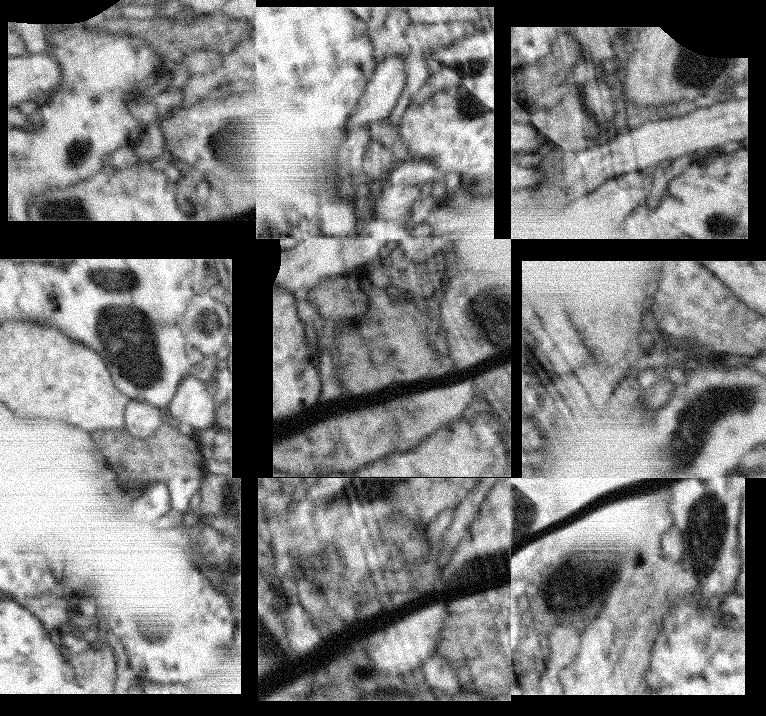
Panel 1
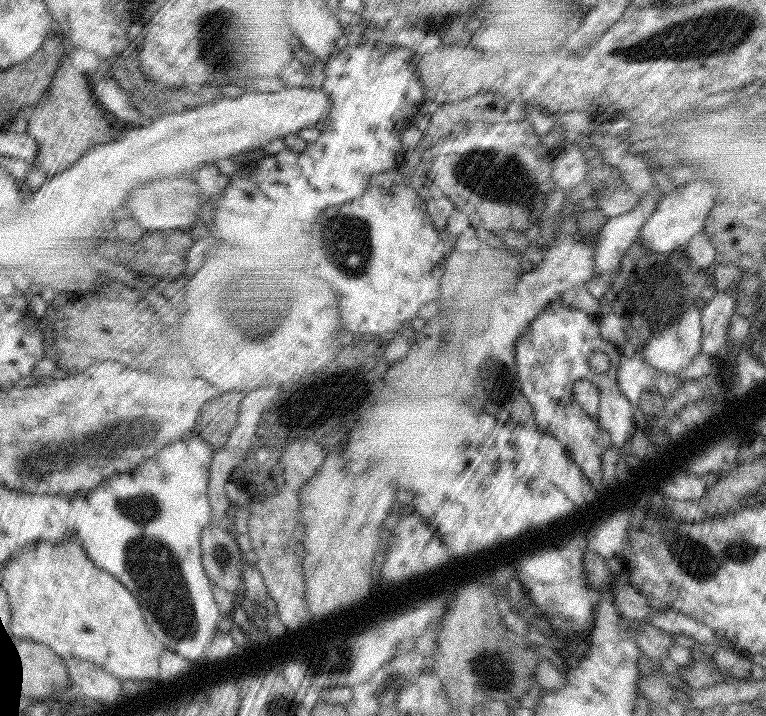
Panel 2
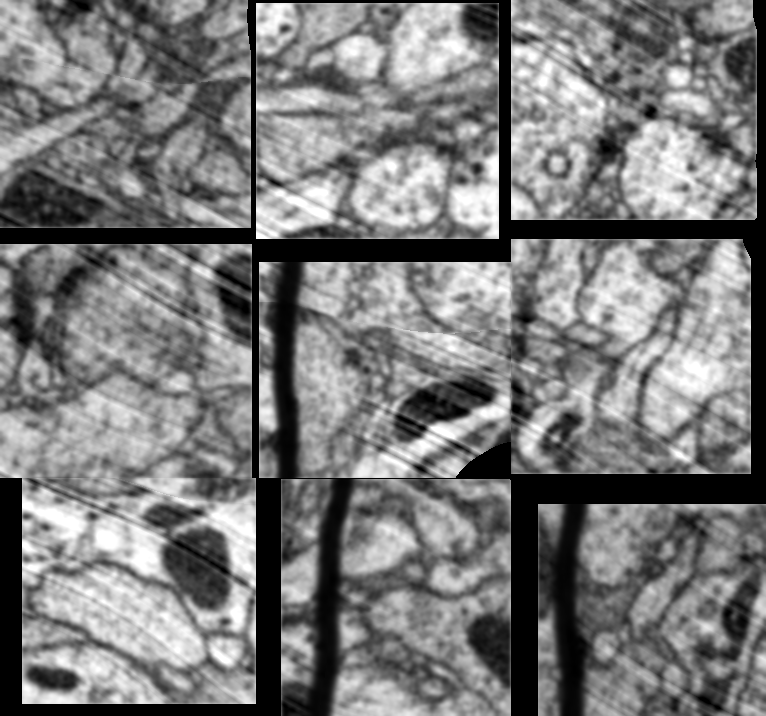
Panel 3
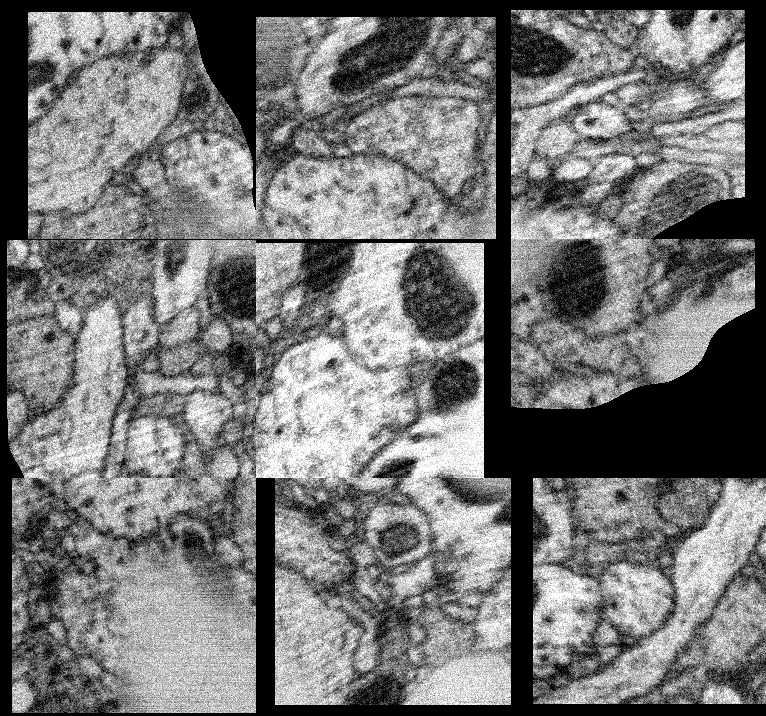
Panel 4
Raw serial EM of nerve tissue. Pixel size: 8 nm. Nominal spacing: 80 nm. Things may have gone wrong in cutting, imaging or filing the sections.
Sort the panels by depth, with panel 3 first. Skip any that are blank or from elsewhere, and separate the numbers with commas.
3, 4, 1, 2

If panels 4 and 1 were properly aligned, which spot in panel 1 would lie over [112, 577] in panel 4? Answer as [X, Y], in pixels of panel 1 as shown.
[40, 574]

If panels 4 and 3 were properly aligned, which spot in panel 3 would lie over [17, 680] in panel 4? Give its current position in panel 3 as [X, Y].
[665, 87]

